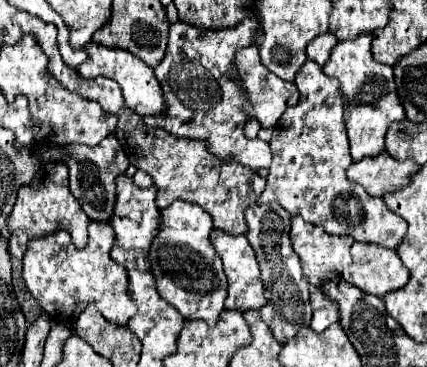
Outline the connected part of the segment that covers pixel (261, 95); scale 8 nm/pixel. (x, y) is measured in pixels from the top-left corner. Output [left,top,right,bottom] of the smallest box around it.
[235,45,299,127]

